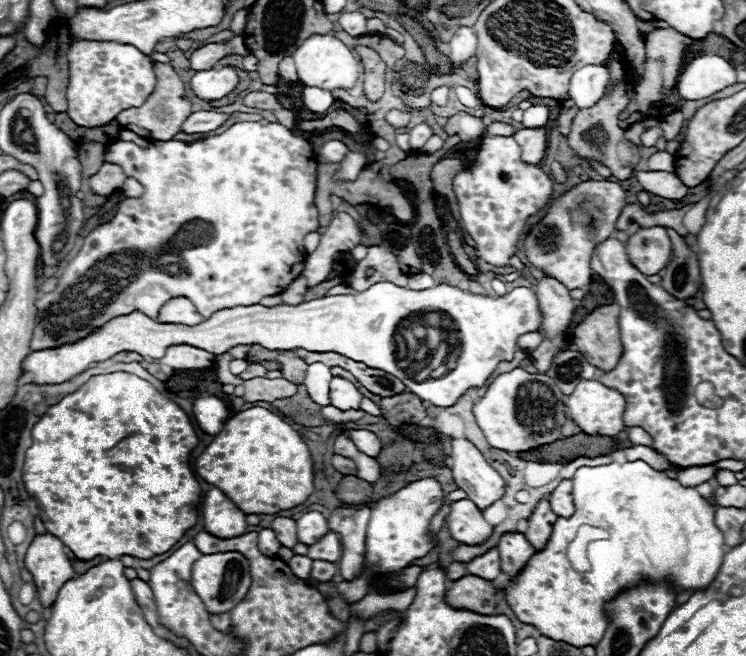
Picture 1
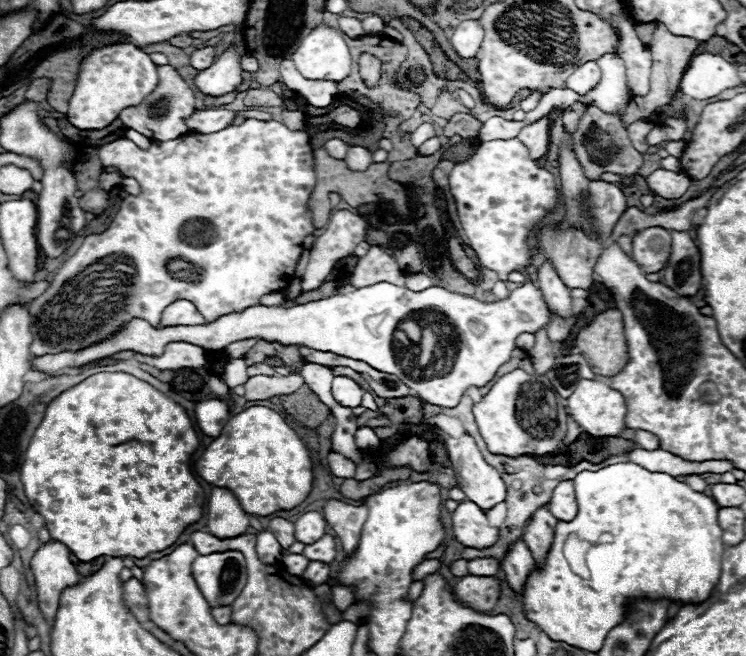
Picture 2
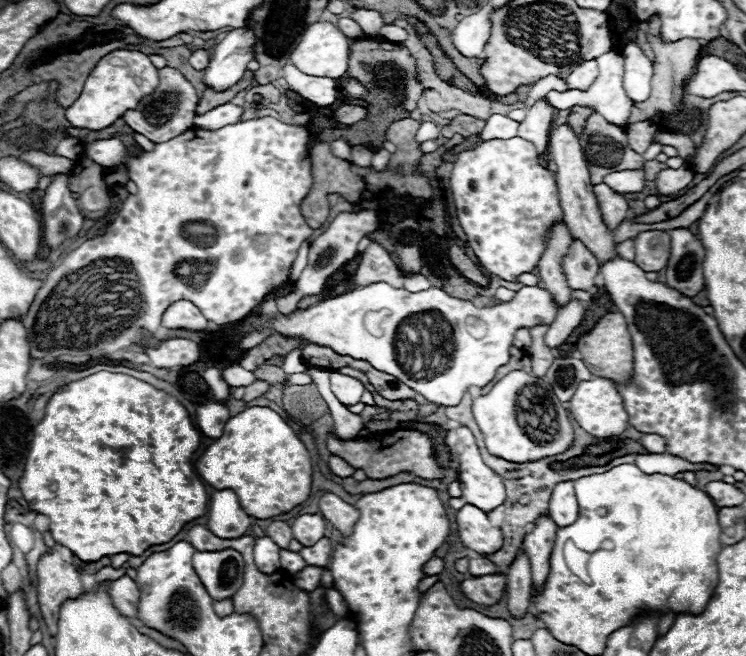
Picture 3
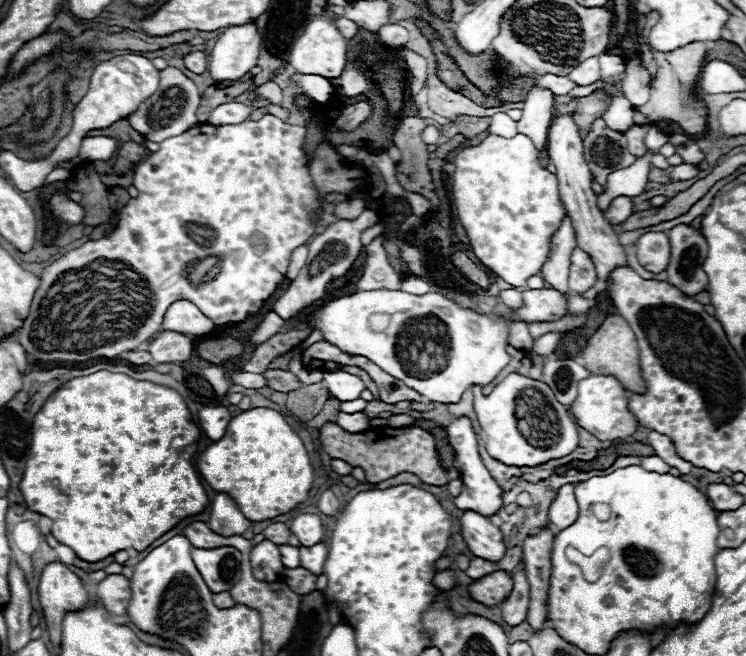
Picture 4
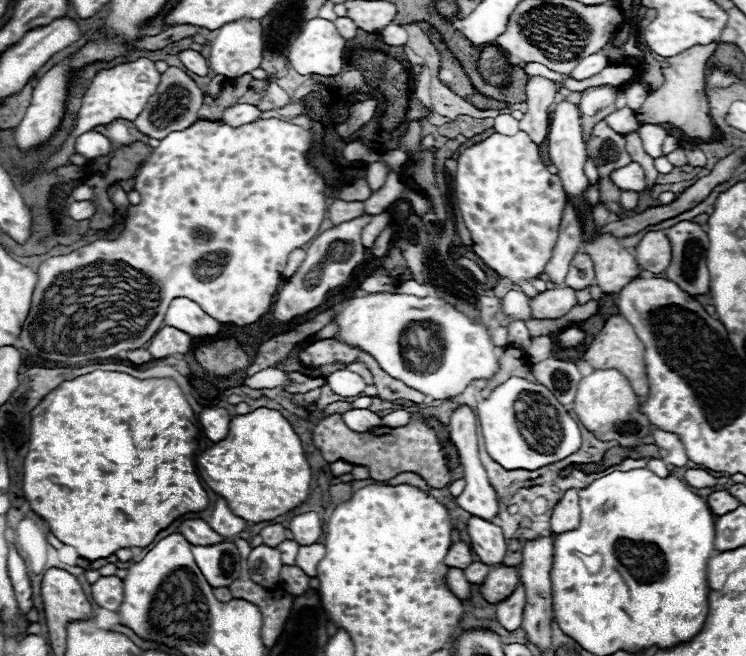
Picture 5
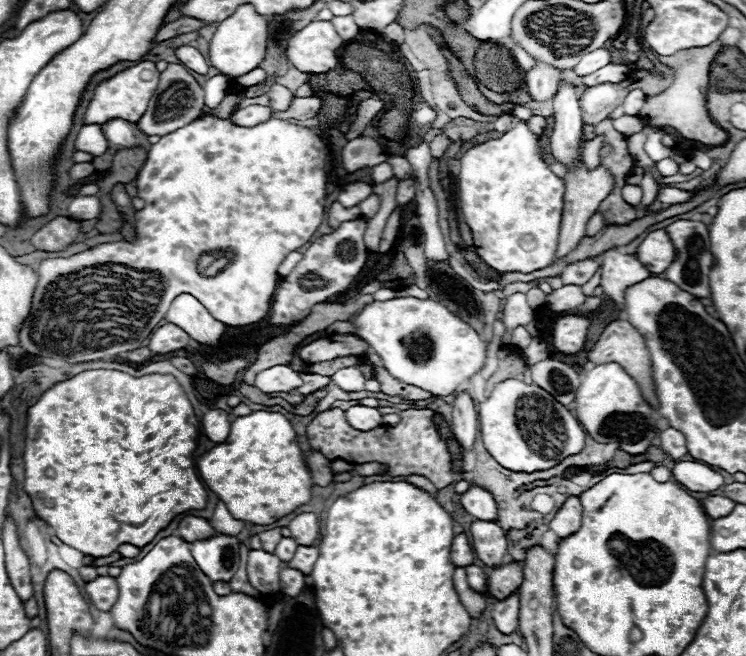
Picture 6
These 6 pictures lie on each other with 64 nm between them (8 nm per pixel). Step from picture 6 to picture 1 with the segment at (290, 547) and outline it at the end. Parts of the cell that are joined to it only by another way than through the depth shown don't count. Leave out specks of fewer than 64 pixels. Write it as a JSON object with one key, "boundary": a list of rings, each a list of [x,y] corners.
{"boundary":[[[296,554],[296,556],[292,556],[286,564],[290,566],[292,574],[296,574],[298,578],[308,578],[310,568],[312,568],[312,558],[308,558],[308,556],[298,556],[298,554]]]}

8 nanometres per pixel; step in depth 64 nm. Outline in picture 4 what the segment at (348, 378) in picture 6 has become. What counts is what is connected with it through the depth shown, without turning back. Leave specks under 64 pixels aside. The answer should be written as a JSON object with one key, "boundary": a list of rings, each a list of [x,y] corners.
{"boundary":[[[344,370],[324,372],[324,384],[340,402],[356,400],[356,398],[360,398],[360,394],[364,390],[364,382],[358,376],[348,374]]]}

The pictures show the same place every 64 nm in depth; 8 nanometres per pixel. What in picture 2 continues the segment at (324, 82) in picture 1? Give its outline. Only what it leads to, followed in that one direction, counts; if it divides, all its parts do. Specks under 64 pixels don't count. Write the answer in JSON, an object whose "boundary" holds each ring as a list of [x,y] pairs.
{"boundary":[[[316,26],[302,38],[292,54],[300,74],[316,80],[342,82],[352,70],[352,58],[340,30],[330,26]]]}

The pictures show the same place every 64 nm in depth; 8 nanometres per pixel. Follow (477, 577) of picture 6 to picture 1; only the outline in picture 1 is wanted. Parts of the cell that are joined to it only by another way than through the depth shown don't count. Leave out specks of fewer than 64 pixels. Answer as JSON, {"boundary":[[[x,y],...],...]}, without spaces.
{"boundary":[[[496,548],[488,550],[486,554],[470,560],[466,564],[466,568],[468,568],[470,574],[480,574],[480,578],[492,578],[494,580],[502,572],[500,570],[500,554],[498,554]]]}

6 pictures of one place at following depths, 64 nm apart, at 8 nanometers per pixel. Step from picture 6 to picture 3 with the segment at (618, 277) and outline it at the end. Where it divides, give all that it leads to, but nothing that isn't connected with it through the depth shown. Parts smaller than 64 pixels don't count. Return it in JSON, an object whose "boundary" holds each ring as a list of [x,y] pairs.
{"boundary":[[[560,124],[560,126],[552,128],[550,142],[548,142],[548,154],[556,162],[556,182],[558,182],[558,190],[560,190],[560,206],[562,206],[564,222],[566,222],[570,234],[576,240],[584,242],[584,246],[598,258],[598,264],[602,266],[606,260],[616,258],[618,252],[616,252],[616,242],[614,242],[612,230],[608,230],[606,224],[602,222],[600,206],[592,192],[588,164],[586,164],[578,134],[568,124]]]}

